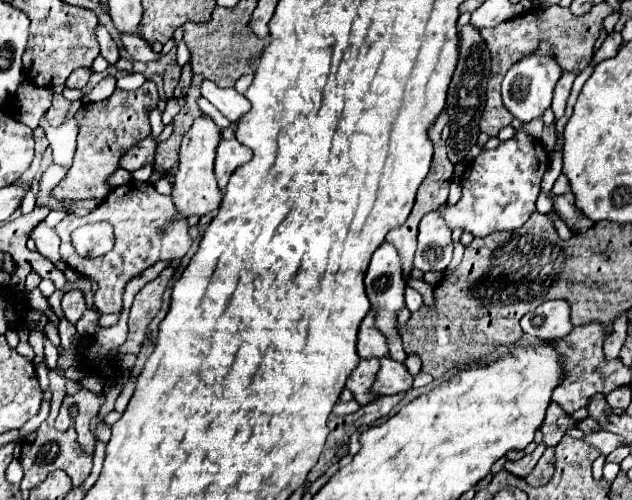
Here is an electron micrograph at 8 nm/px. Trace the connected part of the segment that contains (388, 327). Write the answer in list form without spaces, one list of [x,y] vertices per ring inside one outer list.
[[[384,242],[374,254],[372,254],[372,260],[370,260],[370,266],[366,270],[366,296],[372,304],[372,308],[376,310],[376,316],[374,316],[374,324],[376,328],[384,334],[384,338],[388,340],[388,348],[390,348],[390,356],[394,360],[400,360],[404,362],[406,358],[406,352],[404,352],[404,346],[402,346],[402,338],[400,338],[400,332],[398,332],[398,312],[406,306],[404,304],[404,288],[406,288],[406,280],[402,276],[402,268],[400,268],[400,260],[396,256],[396,250],[392,248],[392,244]]]

